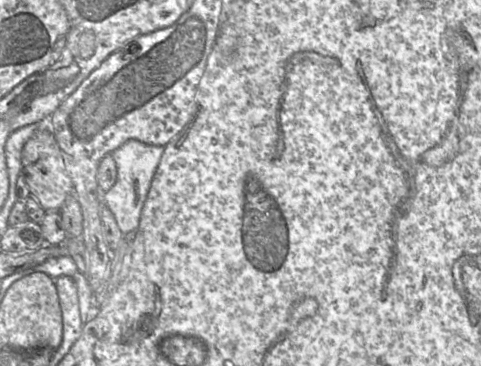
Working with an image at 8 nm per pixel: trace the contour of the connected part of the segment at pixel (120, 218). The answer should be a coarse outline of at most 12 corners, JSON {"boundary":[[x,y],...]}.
{"boundary":[[128,140],[111,153],[102,194],[124,237],[139,227],[163,146]]}

